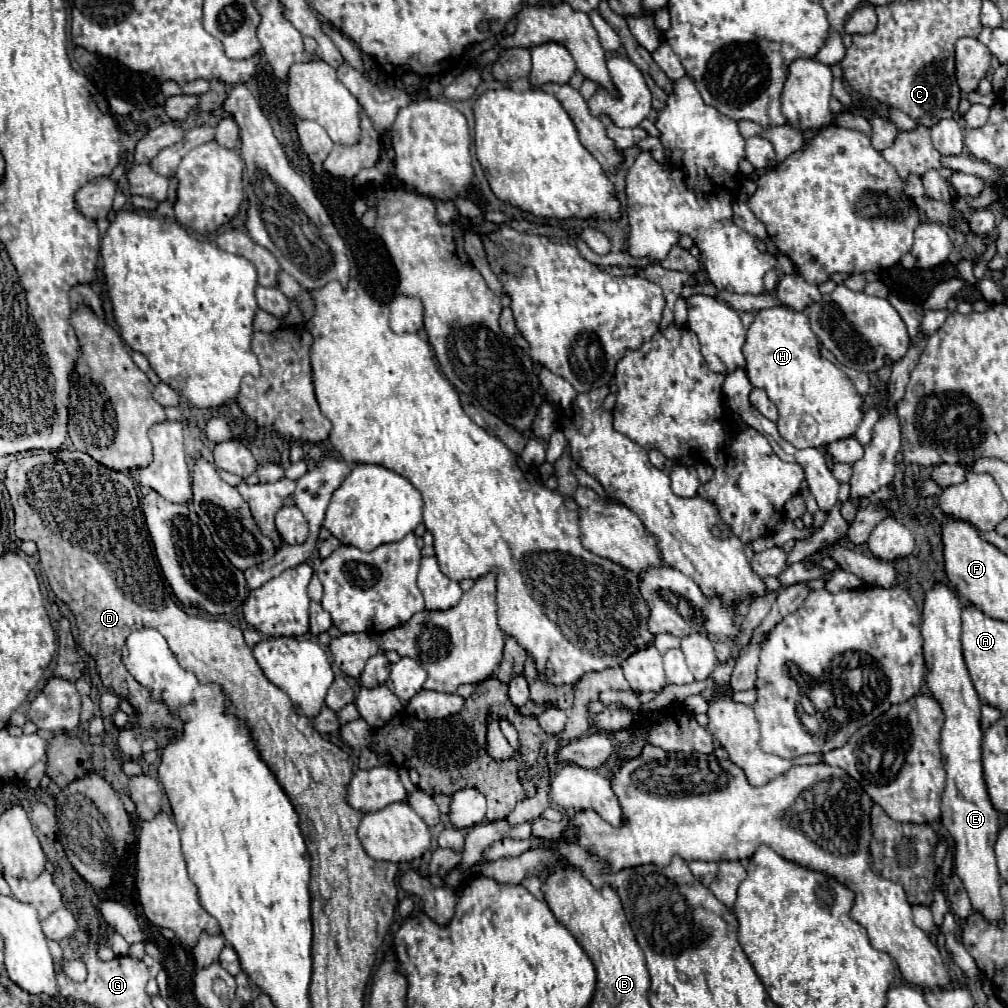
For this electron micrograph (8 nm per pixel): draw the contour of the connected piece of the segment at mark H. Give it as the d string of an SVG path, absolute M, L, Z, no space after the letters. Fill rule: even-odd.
M788 307L758 311L748 327L742 353L752 387L764 389L778 407L778 431L796 449L820 449L856 433L864 417L864 399L848 375L820 355L806 313Z

